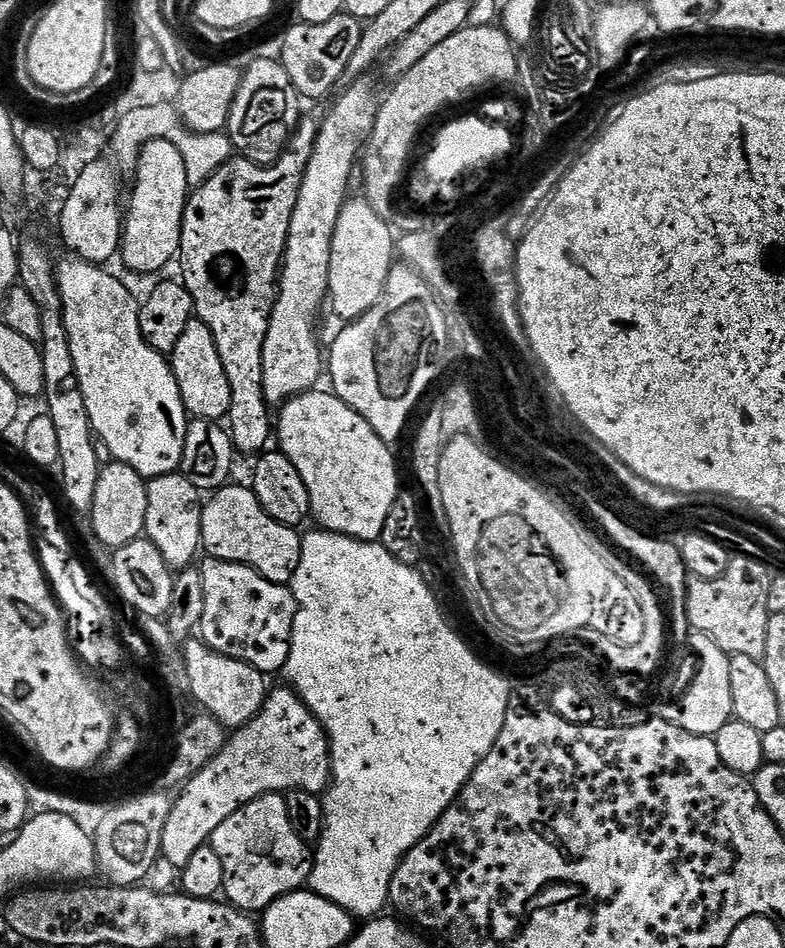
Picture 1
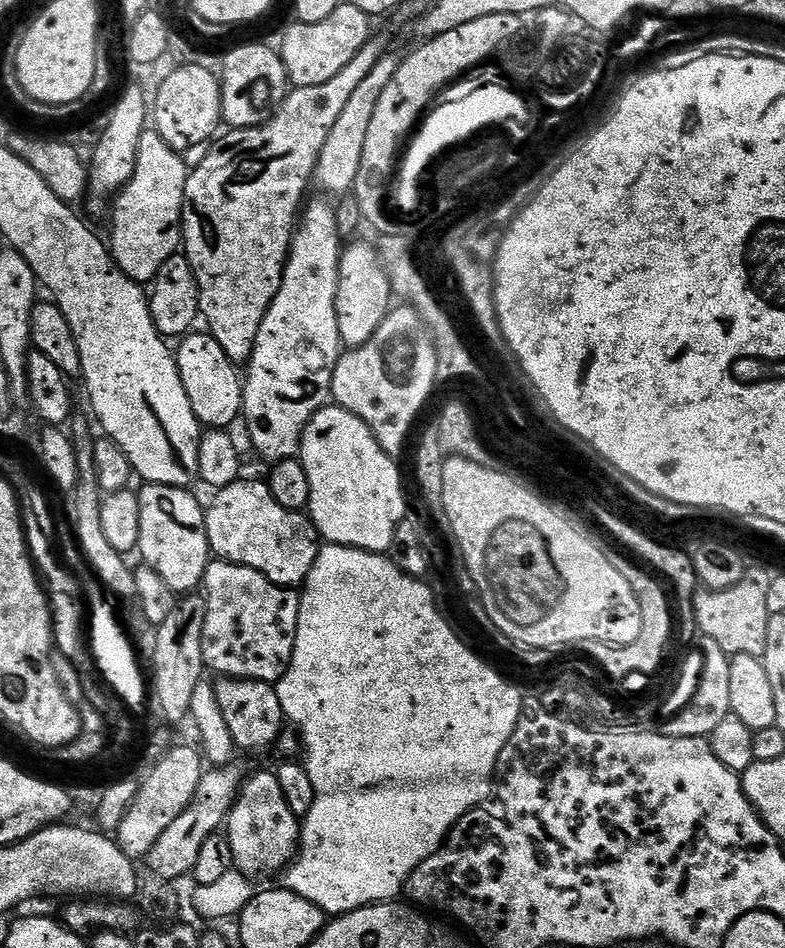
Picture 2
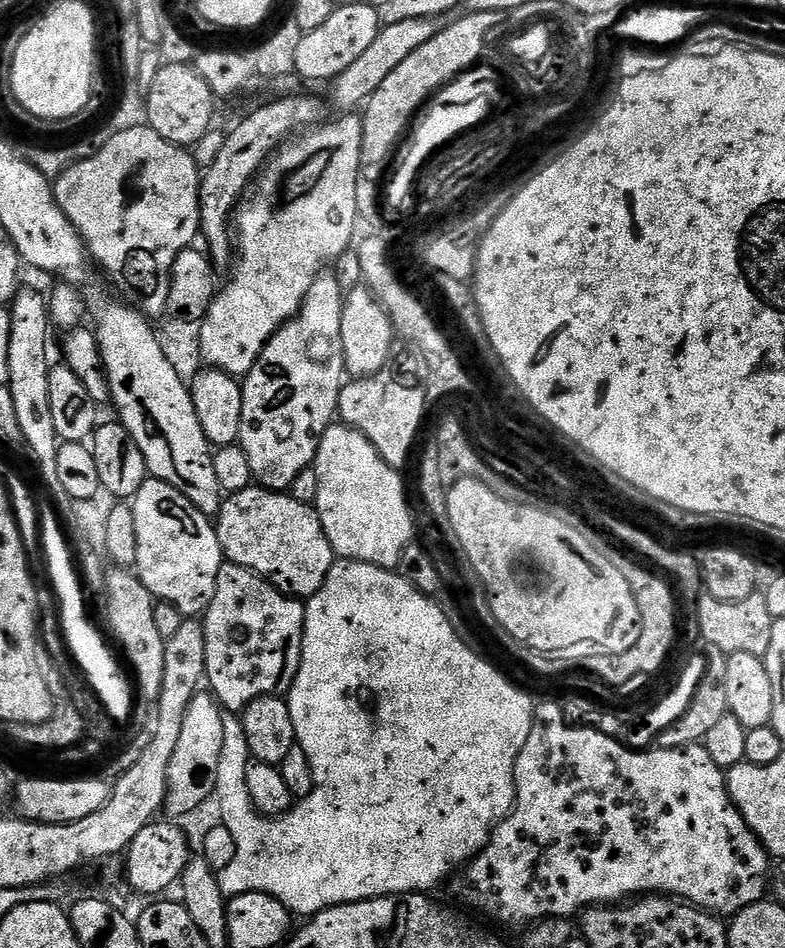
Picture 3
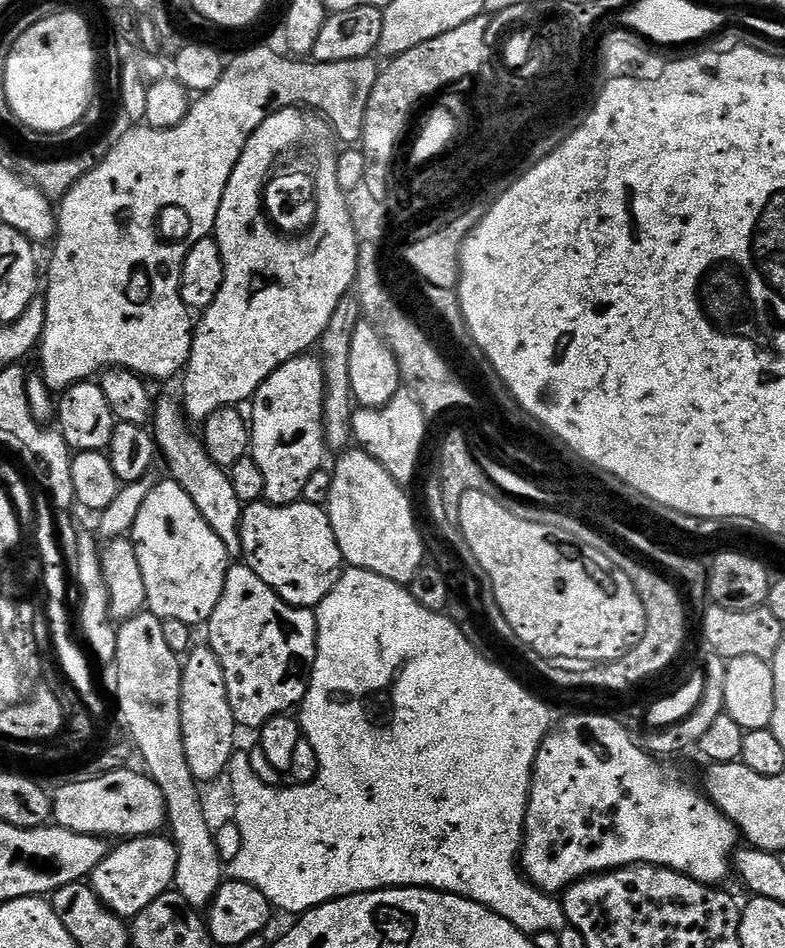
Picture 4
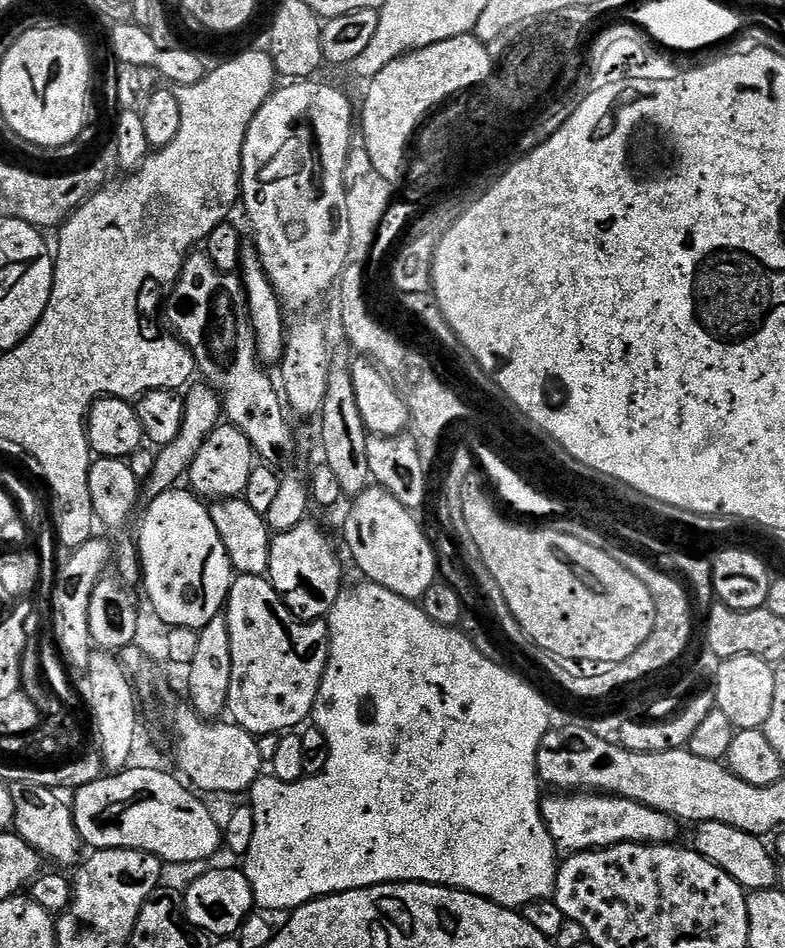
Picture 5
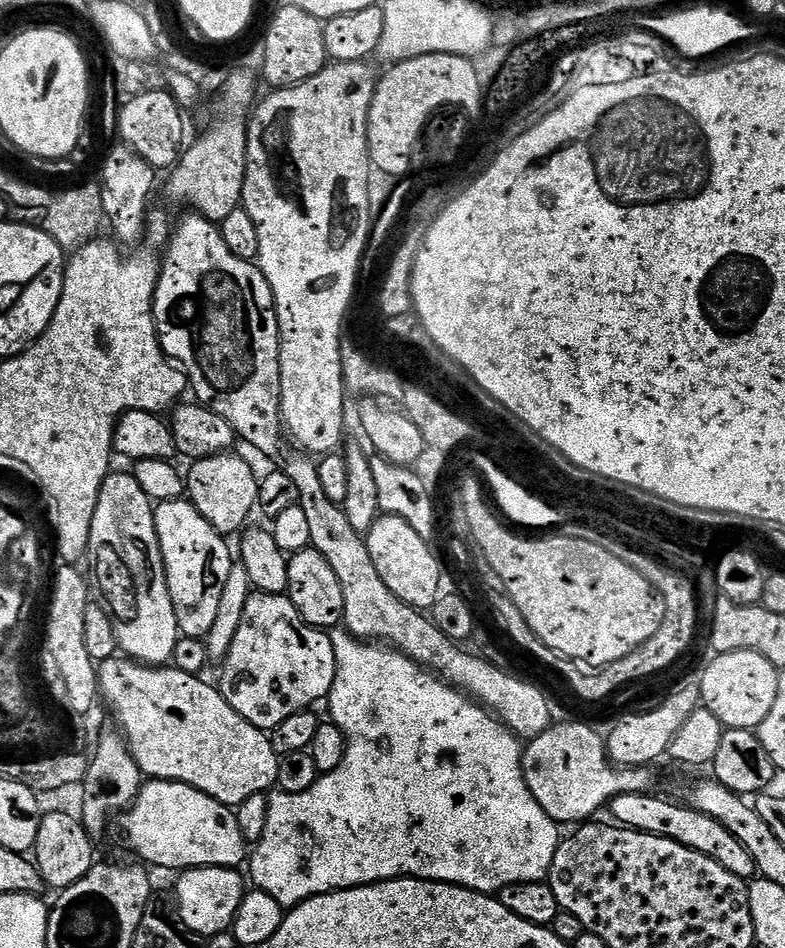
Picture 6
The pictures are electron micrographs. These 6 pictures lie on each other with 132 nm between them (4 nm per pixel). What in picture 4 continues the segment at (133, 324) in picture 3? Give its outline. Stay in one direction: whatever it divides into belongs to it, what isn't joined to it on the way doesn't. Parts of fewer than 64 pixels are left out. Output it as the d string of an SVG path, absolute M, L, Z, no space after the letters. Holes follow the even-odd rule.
M164 400L155 405L150 431L156 437L156 446L162 460L168 463L171 479L182 485L190 494L194 506L198 506L198 514L206 518L210 530L222 538L229 553L240 552L240 519L245 505L240 503L238 494L234 491L232 477L210 458L204 448L203 439L191 432L189 421L186 419L181 405L172 400Z

